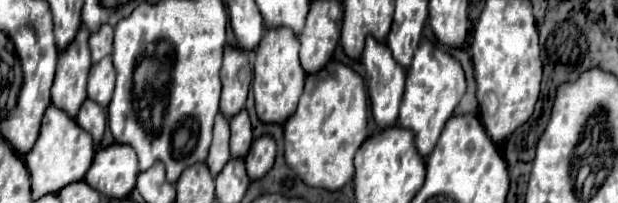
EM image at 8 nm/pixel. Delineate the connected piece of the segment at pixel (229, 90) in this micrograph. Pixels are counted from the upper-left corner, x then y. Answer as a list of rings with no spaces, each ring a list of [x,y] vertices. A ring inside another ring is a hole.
[[[225,47],[223,55],[223,67],[221,67],[221,81],[223,81],[223,93],[221,93],[221,113],[231,119],[237,115],[237,111],[243,111],[249,83],[251,83],[251,65],[245,57],[245,51]]]

